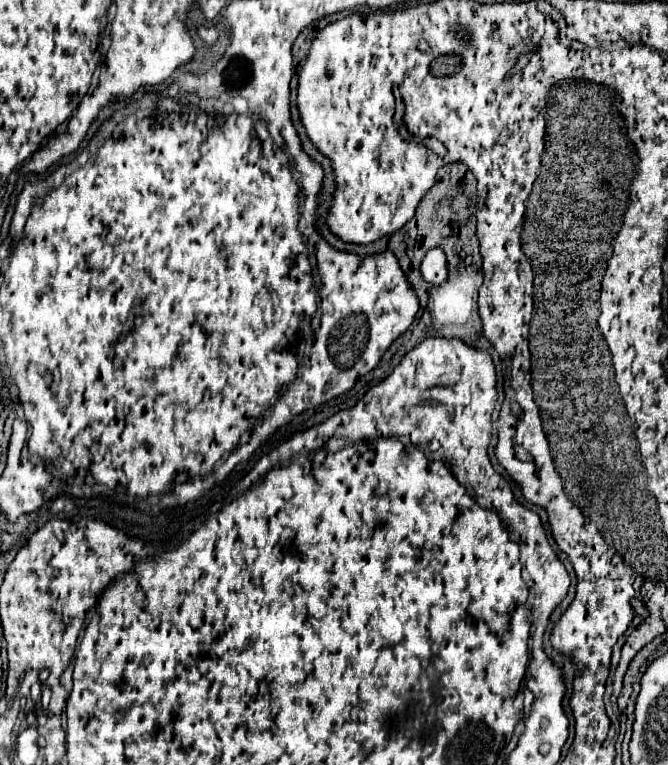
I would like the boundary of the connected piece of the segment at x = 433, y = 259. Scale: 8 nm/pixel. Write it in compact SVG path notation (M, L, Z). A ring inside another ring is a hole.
M433 248L421 262L421 276L431 284L441 284L447 278L447 258L441 248Z

